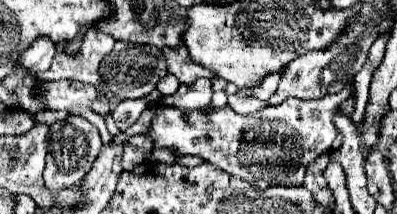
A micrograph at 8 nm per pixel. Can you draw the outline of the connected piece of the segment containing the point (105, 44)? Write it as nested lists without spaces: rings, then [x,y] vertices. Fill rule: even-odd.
[[[90,28],[90,32],[86,32],[86,36],[84,36],[84,42],[82,42],[78,54],[76,56],[68,56],[64,52],[58,52],[54,56],[54,60],[52,60],[52,66],[46,72],[42,72],[42,76],[38,76],[38,80],[70,78],[70,80],[78,80],[78,82],[86,82],[86,84],[96,86],[100,102],[96,102],[92,106],[92,110],[98,116],[106,118],[110,114],[110,108],[106,106],[108,100],[104,96],[104,88],[102,88],[102,82],[100,82],[98,66],[104,60],[104,56],[108,52],[112,52],[114,42],[116,40],[112,36]]]

